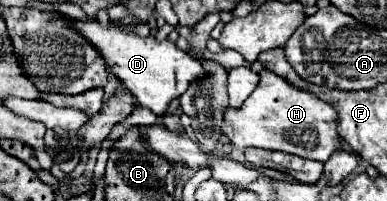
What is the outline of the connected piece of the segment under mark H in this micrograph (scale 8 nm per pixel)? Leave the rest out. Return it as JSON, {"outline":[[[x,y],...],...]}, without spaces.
{"outline":[[[265,69],[257,89],[247,97],[241,109],[227,109],[223,135],[237,147],[259,147],[283,151],[305,159],[325,163],[331,153],[341,151],[341,137],[337,133],[337,111],[309,91],[295,89],[277,73]]]}

